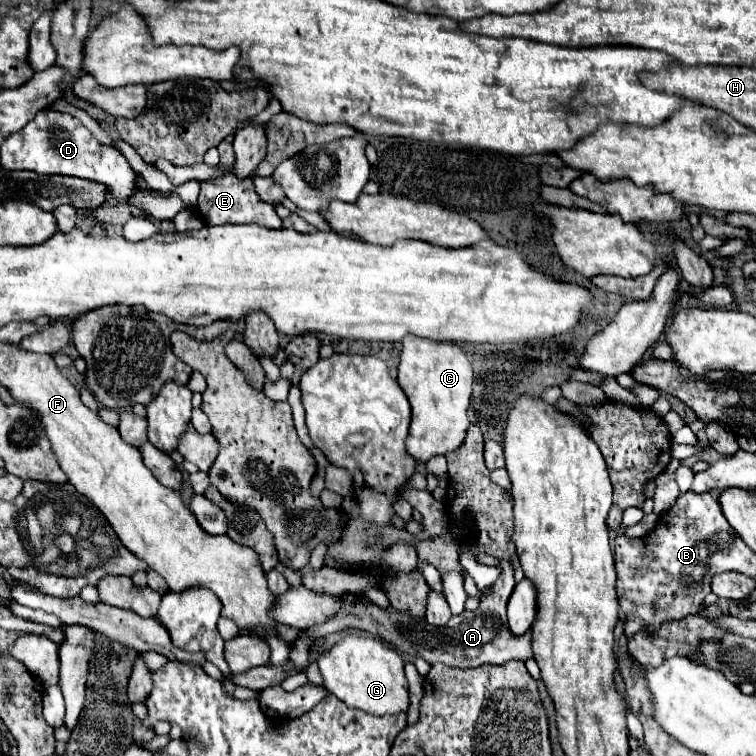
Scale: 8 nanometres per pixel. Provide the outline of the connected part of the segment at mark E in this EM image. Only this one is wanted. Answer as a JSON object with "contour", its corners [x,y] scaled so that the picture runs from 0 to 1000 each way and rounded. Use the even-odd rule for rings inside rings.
{"contour":[[[299,231],[291,237],[278,237],[265,242],[265,263],[262,263],[262,279],[272,298],[299,298],[299,295],[339,295],[357,303],[370,303],[373,290],[365,284],[362,271],[344,266],[344,261],[336,253],[333,234],[315,237],[312,231]]]}

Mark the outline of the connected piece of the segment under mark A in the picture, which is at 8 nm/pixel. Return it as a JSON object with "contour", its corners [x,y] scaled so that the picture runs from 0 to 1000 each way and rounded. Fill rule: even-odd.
{"contour":[[[664,742],[664,761],[653,769],[651,774],[651,784],[635,795],[635,803],[630,808],[614,808],[611,813],[598,816],[587,829],[566,829],[561,816],[553,816],[553,832],[550,832],[550,816],[542,811],[532,811],[524,808],[521,803],[500,803],[492,795],[487,795],[484,790],[471,790],[466,784],[455,787],[450,795],[450,806],[434,819],[434,824],[423,824],[423,827],[413,827],[407,832],[402,832],[402,840],[397,840],[392,845],[389,858],[384,861],[384,874],[394,882],[405,882],[407,880],[407,856],[421,845],[429,843],[434,837],[444,837],[452,835],[458,829],[468,829],[468,832],[479,832],[487,835],[497,843],[503,843],[508,851],[524,853],[524,861],[532,866],[542,866],[542,869],[558,869],[566,877],[587,877],[595,882],[606,882],[606,885],[624,885],[640,877],[669,877],[675,872],[685,872],[685,874],[696,874],[706,869],[704,861],[704,835],[693,837],[693,840],[680,840],[677,835],[672,835],[672,819],[669,819],[669,798],[677,787],[677,779],[683,774],[680,769],[680,753],[672,742]]]}

